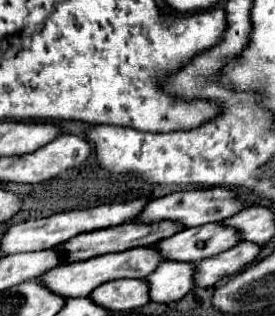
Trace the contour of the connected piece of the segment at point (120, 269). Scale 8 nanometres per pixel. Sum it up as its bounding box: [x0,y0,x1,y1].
[40,247,166,299]

